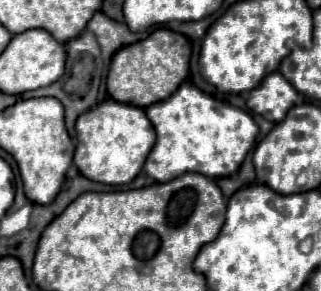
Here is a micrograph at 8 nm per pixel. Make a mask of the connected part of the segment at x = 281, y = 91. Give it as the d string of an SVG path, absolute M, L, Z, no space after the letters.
M276 70L268 74L260 86L250 90L248 96L248 108L262 114L266 120L280 122L286 112L296 104L298 92L286 78Z

